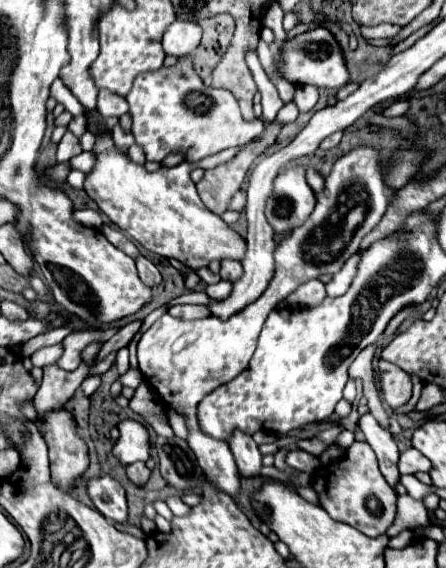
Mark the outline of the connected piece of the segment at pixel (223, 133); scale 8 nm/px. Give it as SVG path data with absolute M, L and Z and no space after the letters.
M183 57L177 61L175 67L161 67L151 73L143 73L135 79L133 89L125 97L129 103L129 111L133 115L133 137L135 143L145 151L147 161L159 161L165 159L169 153L183 153L187 163L197 163L207 155L219 153L227 147L237 147L245 145L257 135L263 133L263 123L261 119L255 121L245 121L239 113L239 103L233 97L231 91L225 89L213 89L205 87L205 83L199 79L199 75L193 71L193 65L189 57Z

